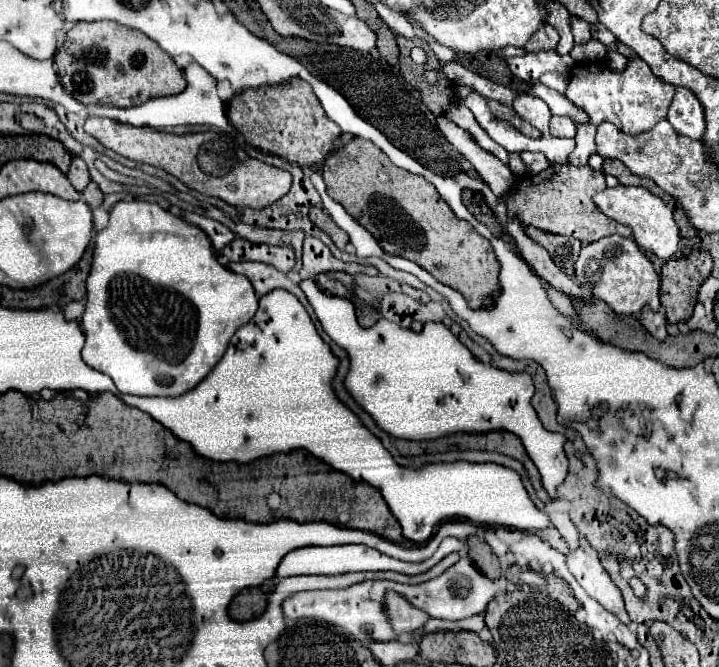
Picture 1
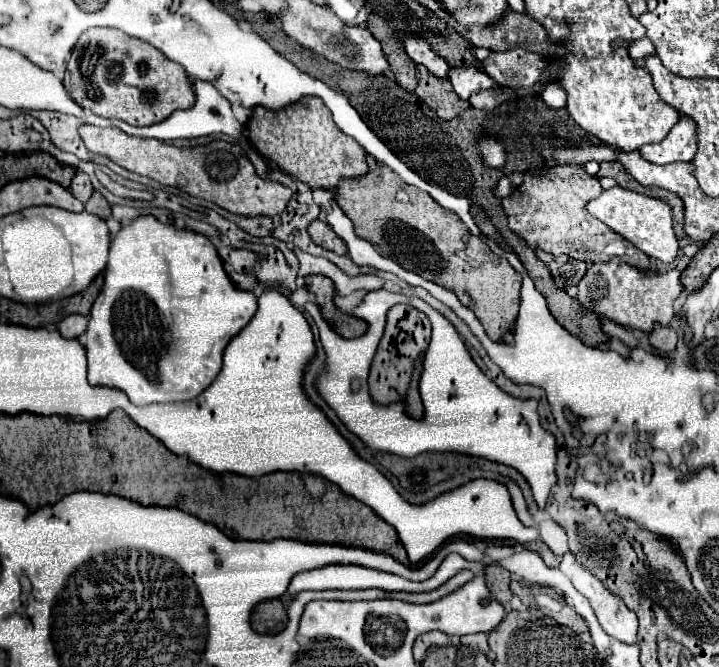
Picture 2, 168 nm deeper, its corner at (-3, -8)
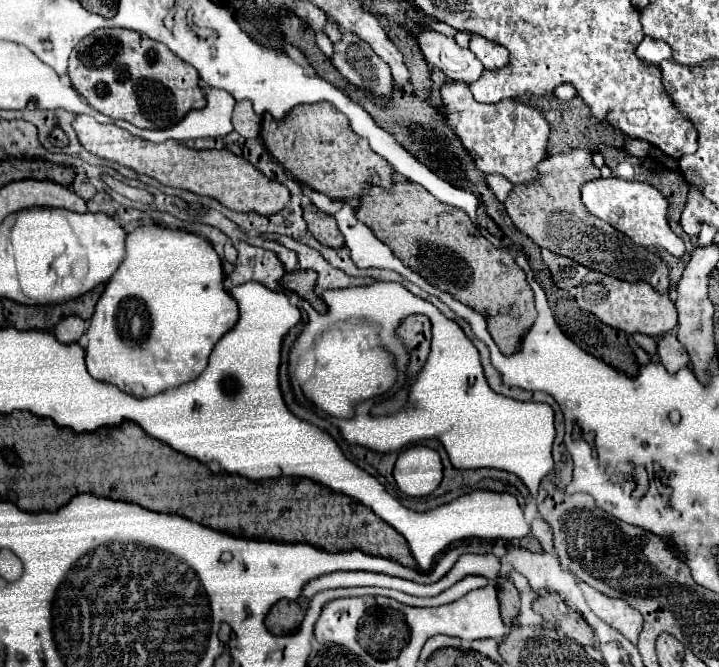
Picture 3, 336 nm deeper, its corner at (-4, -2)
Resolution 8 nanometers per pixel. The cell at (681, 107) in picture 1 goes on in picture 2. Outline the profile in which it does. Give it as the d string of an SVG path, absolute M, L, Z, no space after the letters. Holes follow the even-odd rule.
M681 117L679 123L669 131L669 135L657 143L657 145L645 145L639 149L641 157L645 157L649 163L665 165L673 161L689 161L693 157L697 145L695 145L695 125L687 117Z

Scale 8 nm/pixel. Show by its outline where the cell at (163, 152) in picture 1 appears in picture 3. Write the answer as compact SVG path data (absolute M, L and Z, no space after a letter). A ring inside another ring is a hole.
M78 115L72 121L72 127L86 151L92 151L98 157L116 161L138 173L150 175L156 181L160 181L162 185L188 189L196 195L208 195L232 211L240 211L240 213L254 211L260 215L272 215L272 213L282 211L290 199L290 191L286 185L282 185L274 179L268 179L250 161L234 155L228 149L196 151L196 149L188 149L172 139L168 139L164 143L152 143L152 141L144 141L144 139L130 135L128 131L116 127L114 123L102 125L88 115Z

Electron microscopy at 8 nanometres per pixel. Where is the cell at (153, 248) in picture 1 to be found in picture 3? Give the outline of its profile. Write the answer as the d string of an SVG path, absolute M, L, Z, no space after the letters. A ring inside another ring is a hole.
M140 225L126 235L124 261L108 281L90 319L86 333L88 373L96 381L116 385L124 393L138 393L136 397L158 395L194 381L206 369L214 345L236 325L238 319L238 303L224 289L222 261L208 239L184 229Z

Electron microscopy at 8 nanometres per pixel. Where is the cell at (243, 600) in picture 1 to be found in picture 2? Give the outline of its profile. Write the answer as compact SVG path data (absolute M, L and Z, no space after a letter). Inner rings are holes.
M279 599L263 601L253 609L251 625L257 633L279 633L287 623L287 609Z

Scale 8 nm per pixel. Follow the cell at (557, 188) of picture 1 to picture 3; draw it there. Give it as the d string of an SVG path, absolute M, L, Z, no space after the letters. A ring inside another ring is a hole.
M570 151L570 153L562 153L562 155L552 155L552 157L546 157L542 163L538 163L538 179L534 183L522 183L522 185L514 185L514 189L510 191L508 199L504 201L504 207L506 207L506 213L510 215L514 227L518 231L522 231L524 235L528 235L538 247L546 247L550 249L552 253L556 255L564 255L564 257L570 257L574 259L576 263L588 267L588 269L594 269L594 271L600 271L600 273L606 273L606 275L612 275L612 277L618 277L618 279L624 279L624 281L646 281L650 283L656 291L666 291L672 287L670 283L670 277L668 277L668 267L664 263L662 267L662 259L654 253L650 253L648 249L644 247L638 247L634 245L626 235L622 235L620 231L616 231L614 227L608 227L606 223L598 225L600 221L596 221L594 225L596 227L588 227L588 223L592 221L592 215L586 211L586 207L582 207L582 201L580 201L580 187L592 179L598 179L600 177L600 171L594 167L592 163L592 155L590 151Z

